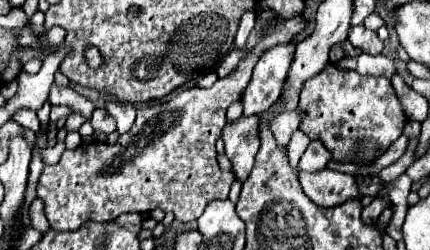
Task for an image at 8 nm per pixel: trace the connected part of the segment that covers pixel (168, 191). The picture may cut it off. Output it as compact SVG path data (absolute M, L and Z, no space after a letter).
M278 16L276 26L266 30L264 40L250 50L250 54L238 64L236 72L220 78L216 86L212 88L188 88L178 94L174 94L170 100L142 108L138 110L134 126L122 134L122 138L110 146L104 142L92 142L92 144L82 144L76 150L64 150L62 158L58 164L46 164L37 185L37 196L44 202L45 216L50 227L58 232L62 230L76 230L84 222L94 220L94 222L108 222L118 218L124 212L152 212L154 208L162 208L164 212L172 212L176 220L180 222L192 222L198 220L208 202L212 200L224 200L228 198L230 184L234 180L232 172L222 172L216 160L216 140L222 136L222 128L226 126L226 108L242 96L246 90L252 68L258 62L260 54L276 44L290 42L294 34L298 34L306 22L298 16L292 20L282 20Z

